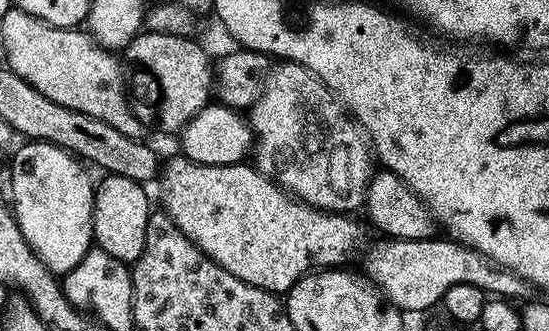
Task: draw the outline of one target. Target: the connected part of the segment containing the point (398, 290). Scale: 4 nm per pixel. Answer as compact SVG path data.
M436 236L425 240L393 238L379 241L383 242L377 243L371 251L366 251L365 274L384 299L400 312L438 307L445 292L449 292L453 284L473 284L473 288L481 288L484 294L504 300L527 300L532 297L531 283L517 276L517 272L497 264L497 260L477 252L472 246L465 246L450 237Z

